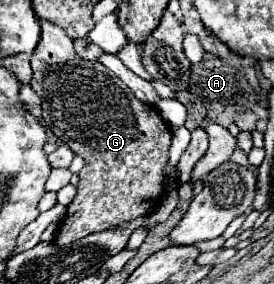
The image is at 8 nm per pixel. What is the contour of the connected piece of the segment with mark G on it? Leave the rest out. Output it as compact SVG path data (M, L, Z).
M40 21L42 33L40 41L32 53L32 81L30 87L42 99L42 119L46 127L66 143L76 155L80 155L86 165L80 171L78 193L74 201L66 209L64 223L56 235L56 243L66 247L94 231L104 231L122 221L132 221L148 215L156 209L162 189L164 189L164 167L168 163L168 149L172 143L172 129L160 117L158 109L146 105L134 97L134 93L120 81L110 69L106 69L98 61L86 61L74 53L72 39L66 31L52 21Z

